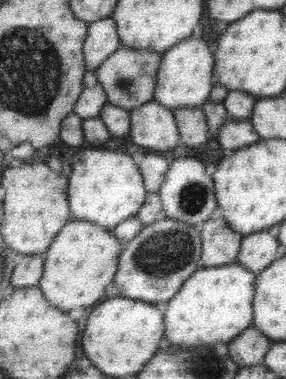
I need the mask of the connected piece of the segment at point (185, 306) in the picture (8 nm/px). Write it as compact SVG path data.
M238 262L219 267L202 267L181 285L179 292L162 306L165 346L190 349L229 343L251 326L256 275Z

